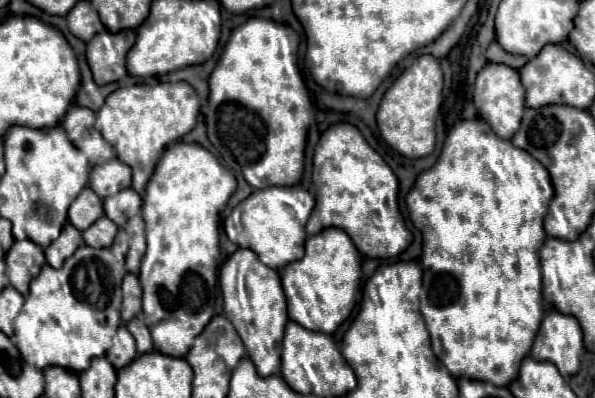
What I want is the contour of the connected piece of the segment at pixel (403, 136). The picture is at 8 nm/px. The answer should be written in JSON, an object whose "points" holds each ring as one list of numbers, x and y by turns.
{"points":[[428,54,418,56,416,62,394,80,380,102,380,108,376,112,380,136,406,158,428,156,434,150,436,142,434,124,442,104,442,90,443,74,438,60]]}

